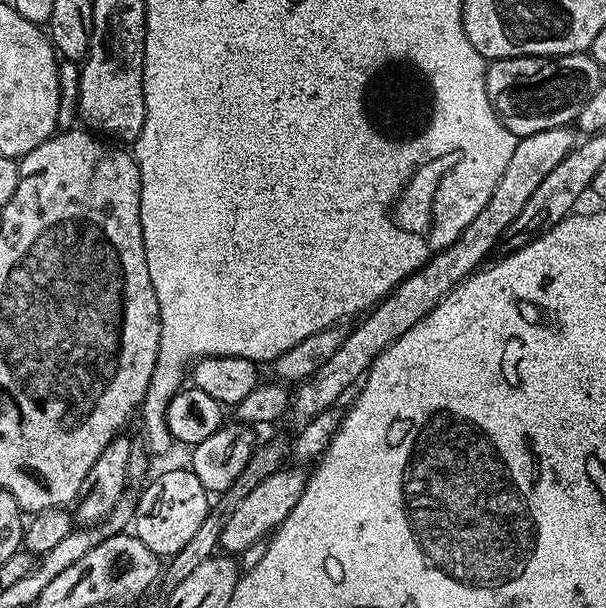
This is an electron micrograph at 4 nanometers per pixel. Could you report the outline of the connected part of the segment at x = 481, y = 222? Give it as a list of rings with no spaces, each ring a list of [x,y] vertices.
[[[566,126],[517,138],[514,154],[510,156],[510,165],[506,165],[506,173],[498,177],[498,185],[494,185],[494,193],[490,193],[482,213],[478,213],[478,217],[466,225],[463,233],[445,251],[439,251],[409,279],[404,279],[357,322],[361,323],[356,328],[353,326],[349,330],[338,353],[334,353],[330,361],[323,363],[310,378],[295,388],[290,399],[290,415],[299,421],[307,421],[327,407],[337,406],[344,391],[350,390],[352,386],[355,388],[365,378],[373,360],[398,337],[412,329],[422,317],[431,313],[462,280],[477,270],[489,258],[487,255],[503,240],[510,221],[522,213],[526,201],[530,201],[530,193],[542,185],[542,177],[546,177],[546,173],[550,173],[550,169],[554,169],[562,157],[572,152],[578,142],[578,135],[575,134],[577,132],[571,126]]]

